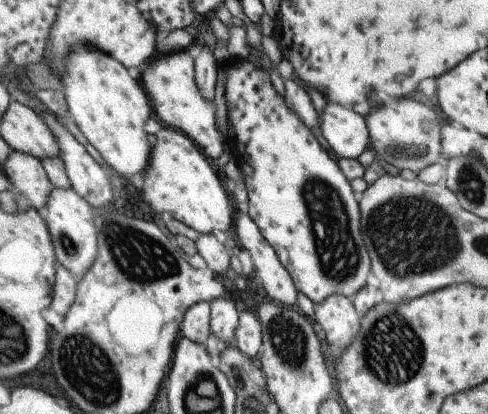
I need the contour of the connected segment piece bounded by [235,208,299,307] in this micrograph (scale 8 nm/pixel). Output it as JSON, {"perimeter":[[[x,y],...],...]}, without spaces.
{"perimeter":[[[240,208],[235,229],[240,244],[248,250],[266,294],[276,303],[296,307],[299,294],[291,273],[246,208]]]}

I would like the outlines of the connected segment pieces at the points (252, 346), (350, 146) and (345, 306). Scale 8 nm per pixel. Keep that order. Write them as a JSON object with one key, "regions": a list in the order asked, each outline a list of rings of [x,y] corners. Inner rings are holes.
{"regions":[[[[243,312],[240,315],[236,341],[242,353],[251,360],[258,361],[264,343],[262,322],[259,317],[251,312]]],[[[326,101],[319,112],[321,136],[335,155],[356,159],[368,146],[368,132],[364,118],[353,109]]],[[[329,295],[321,303],[313,303],[315,322],[325,332],[330,348],[340,355],[349,343],[353,343],[360,328],[361,316],[350,297]],[[337,344],[337,348],[335,348]]]]}

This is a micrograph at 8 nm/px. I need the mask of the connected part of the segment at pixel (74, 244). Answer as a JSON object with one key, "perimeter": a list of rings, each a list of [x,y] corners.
{"perimeter":[[[72,186],[68,189],[54,187],[46,208],[43,208],[43,214],[54,239],[58,262],[66,266],[79,278],[89,274],[95,262],[97,262],[99,252],[98,230],[94,221],[97,214],[95,208]]]}

